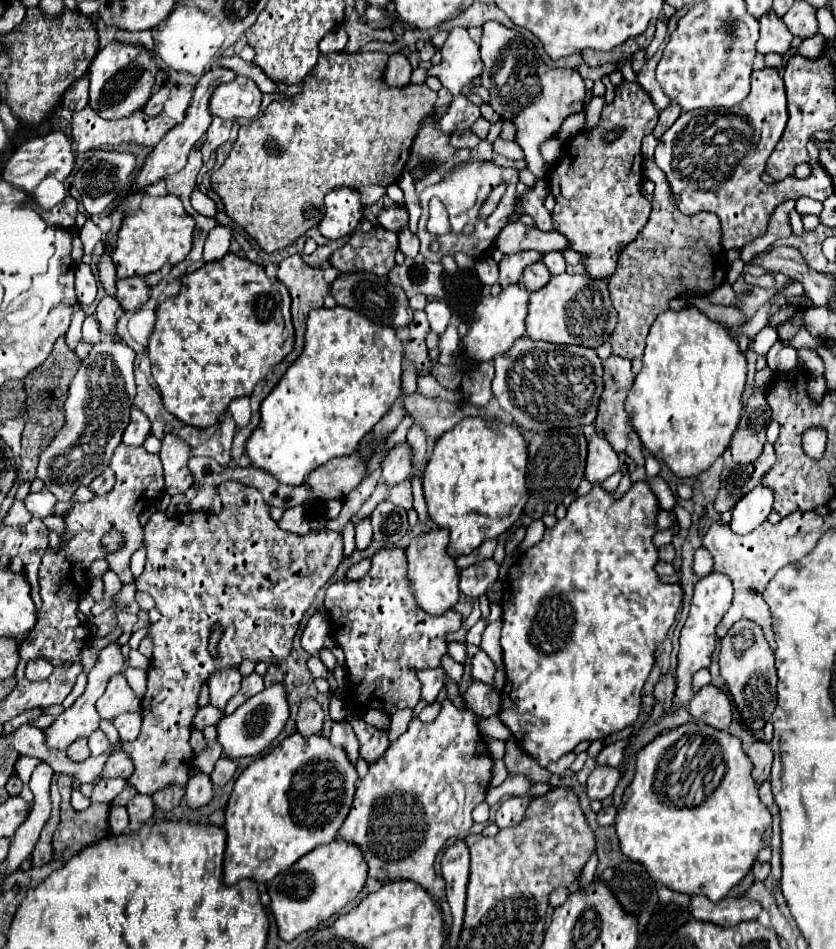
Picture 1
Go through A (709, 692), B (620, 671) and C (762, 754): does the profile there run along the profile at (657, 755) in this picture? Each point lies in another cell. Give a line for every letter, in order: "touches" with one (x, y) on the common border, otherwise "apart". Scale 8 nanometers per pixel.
A: touches (710, 726)
B: apart
C: touches (752, 768)

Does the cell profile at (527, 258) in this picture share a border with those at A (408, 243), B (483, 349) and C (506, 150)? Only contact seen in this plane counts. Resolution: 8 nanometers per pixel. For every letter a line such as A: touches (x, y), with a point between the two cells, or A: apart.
A: apart
B: touches (503, 288)
C: apart

